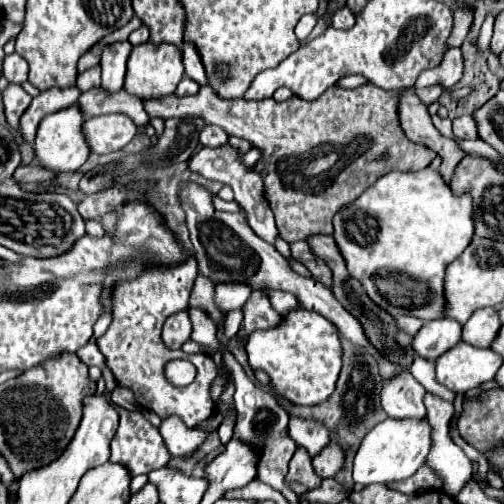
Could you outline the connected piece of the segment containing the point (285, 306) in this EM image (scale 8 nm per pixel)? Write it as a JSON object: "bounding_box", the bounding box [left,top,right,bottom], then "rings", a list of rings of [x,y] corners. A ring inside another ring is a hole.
{"bounding_box":[267,290,299,312],"rings":[[[269,290],[267,292],[269,302],[273,308],[277,308],[277,312],[287,312],[289,308],[299,308],[297,298],[289,292],[281,292],[281,290]]]}

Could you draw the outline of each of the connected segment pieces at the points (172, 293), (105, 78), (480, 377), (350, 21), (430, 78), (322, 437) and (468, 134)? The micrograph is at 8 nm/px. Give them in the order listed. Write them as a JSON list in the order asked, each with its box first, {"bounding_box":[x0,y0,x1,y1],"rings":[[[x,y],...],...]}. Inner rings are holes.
[{"bounding_box":[97,254,217,428],"rings":[[[189,254],[189,260],[181,264],[181,268],[149,270],[133,282],[121,282],[117,288],[113,288],[113,322],[109,330],[97,338],[97,346],[107,358],[107,366],[111,368],[117,384],[133,390],[141,408],[153,410],[159,418],[177,414],[189,428],[207,420],[215,412],[215,404],[209,396],[209,380],[213,380],[217,368],[213,360],[205,360],[205,354],[183,354],[181,350],[169,350],[161,340],[161,326],[169,314],[187,310],[187,296],[191,294],[195,278],[197,262],[193,260],[193,254]],[[175,358],[191,360],[195,364],[197,376],[189,386],[177,388],[165,380],[163,366]]]},{"bounding_box":[101,42,131,92],"rings":[[[115,42],[103,48],[101,56],[101,88],[107,92],[119,92],[123,88],[125,62],[131,52],[129,42]]]},{"bounding_box":[435,342,501,394],"rings":[[[459,342],[455,348],[437,358],[435,378],[455,394],[465,394],[479,384],[493,380],[499,366],[501,356],[497,356],[493,350],[479,350]]]},{"bounding_box":[331,6,355,30],"rings":[[[347,6],[341,8],[341,10],[337,10],[337,12],[333,14],[333,20],[331,20],[331,26],[333,26],[333,28],[349,30],[349,28],[353,28],[353,24],[355,24],[355,16],[349,12]]]},{"bounding_box":[415,48,463,90],"rings":[[[449,48],[445,58],[441,60],[441,66],[437,66],[433,70],[423,70],[417,76],[415,88],[441,84],[443,90],[449,90],[461,78],[461,74],[463,74],[463,54],[459,48]]]},{"bounding_box":[289,418,329,456],"rings":[[[291,418],[289,420],[289,436],[309,452],[309,456],[315,456],[325,444],[329,444],[329,432],[321,428],[321,424],[313,424],[309,420]]]},{"bounding_box":[453,116,479,140],"rings":[[[459,116],[453,120],[453,132],[457,138],[469,138],[469,140],[479,140],[477,132],[477,122],[473,116]]]}]

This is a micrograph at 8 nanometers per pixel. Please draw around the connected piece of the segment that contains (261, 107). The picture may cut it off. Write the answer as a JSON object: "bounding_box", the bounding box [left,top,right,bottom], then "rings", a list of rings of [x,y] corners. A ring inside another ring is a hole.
{"bounding_box":[143,82,437,242],"rings":[[[367,82],[359,88],[345,90],[339,86],[329,88],[321,98],[307,102],[303,98],[289,98],[285,102],[275,102],[273,98],[265,100],[227,100],[215,94],[213,88],[203,86],[195,96],[177,98],[163,96],[161,100],[143,102],[145,112],[153,118],[185,118],[185,116],[199,116],[209,124],[223,128],[227,134],[241,136],[249,140],[253,146],[263,150],[263,160],[255,164],[265,176],[265,196],[273,206],[275,222],[283,240],[297,242],[305,240],[309,234],[333,234],[333,216],[347,204],[351,204],[361,192],[365,192],[373,182],[385,176],[391,170],[425,170],[437,154],[423,144],[411,142],[399,126],[397,120],[397,94],[391,90],[377,88],[375,84]]]}

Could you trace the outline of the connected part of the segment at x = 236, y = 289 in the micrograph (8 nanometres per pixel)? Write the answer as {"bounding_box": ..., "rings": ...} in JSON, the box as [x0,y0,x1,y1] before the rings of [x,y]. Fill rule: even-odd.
{"bounding_box":[215,284,251,312],"rings":[[[217,284],[215,286],[215,304],[219,310],[229,312],[237,310],[245,304],[249,298],[251,288],[245,288],[245,284]]]}

